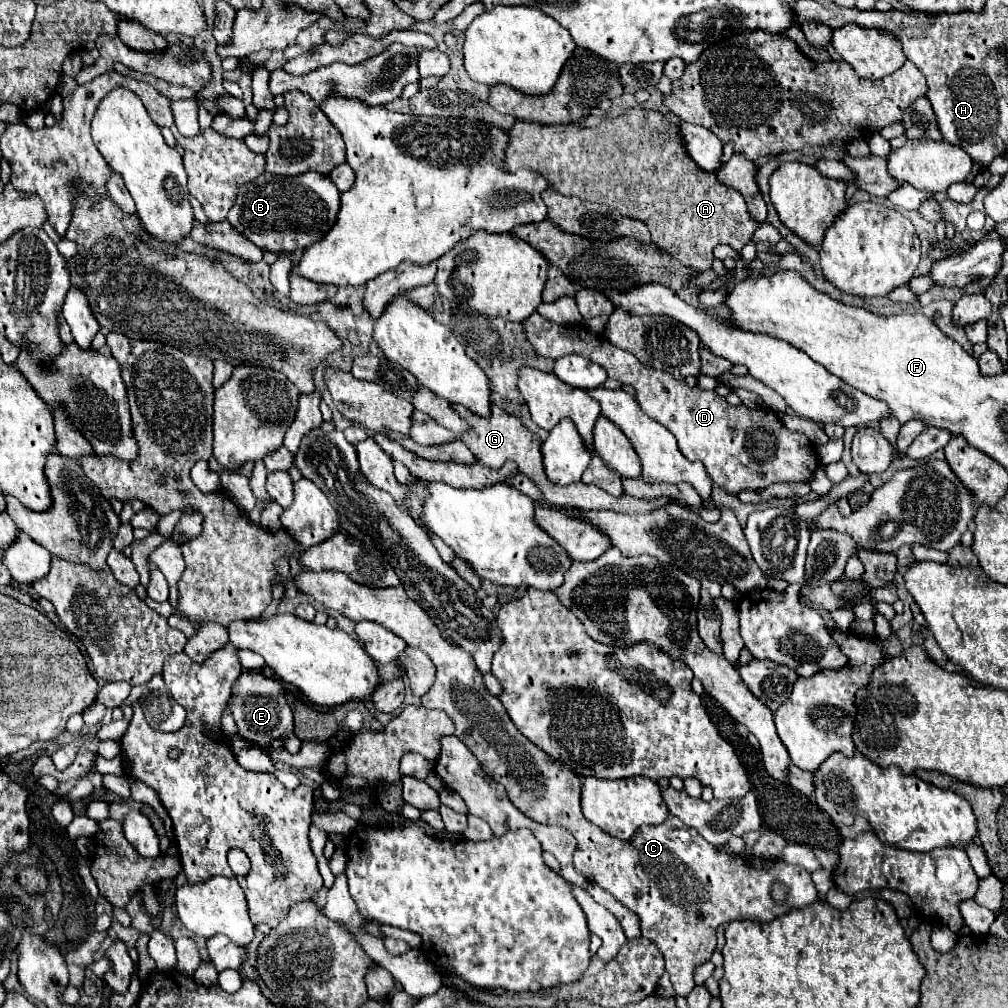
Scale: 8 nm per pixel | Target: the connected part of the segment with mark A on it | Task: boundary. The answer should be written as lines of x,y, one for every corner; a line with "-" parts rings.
630,108
626,110
622,116
616,116
616,118
608,118
604,120
600,126
596,128
582,128
578,124
558,124
558,126
538,126
538,124
530,124
530,122
516,122
512,128
506,130
506,134
510,136
508,138
508,144
506,144
506,164
504,168
508,172
516,172
520,168
528,168
528,170
534,170
538,174
542,174
546,178
546,182
550,184
552,190
564,194
564,196
578,196
580,200
590,200
590,202
600,202
600,204
606,204
606,206
612,206
612,208
618,208
624,216
632,216
636,220
642,220
646,224
646,228
650,230
652,234
652,240
662,248
666,250
670,256
674,256
678,262
682,262
684,266
688,268
694,268
698,272
704,272
704,270
710,270
712,268
712,250
718,246
718,244
728,244
732,246
734,250
742,250
750,238
752,238
752,232
758,228
758,224
754,224
754,220
750,220
750,214
746,212
746,202
742,200
740,192
734,192
732,188
724,188
724,184
718,184
716,180
716,174
714,172
702,172
700,168
696,168
696,164
690,160
690,156
686,156
686,152
682,152
682,144
678,144
678,132
674,132
674,122
666,122
658,112
648,112
644,108

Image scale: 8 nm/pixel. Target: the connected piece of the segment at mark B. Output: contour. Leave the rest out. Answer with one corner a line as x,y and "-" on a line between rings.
264,172
250,184
242,184
238,188
236,202
226,220
260,250
278,252
282,248
306,248
306,244
320,240
330,230
330,224
334,224
338,204
340,192
330,184
328,176
306,172
302,176
284,178

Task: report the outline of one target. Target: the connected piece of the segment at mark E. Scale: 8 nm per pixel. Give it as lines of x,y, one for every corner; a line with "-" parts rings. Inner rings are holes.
242,672
242,676
236,680
232,686
232,696
228,700
228,708
236,720
238,734
258,746
270,748
274,740
282,740
282,746
290,754
298,754
302,742
294,734
294,720
292,720
292,710
286,702
284,688
280,682
266,678
260,672

